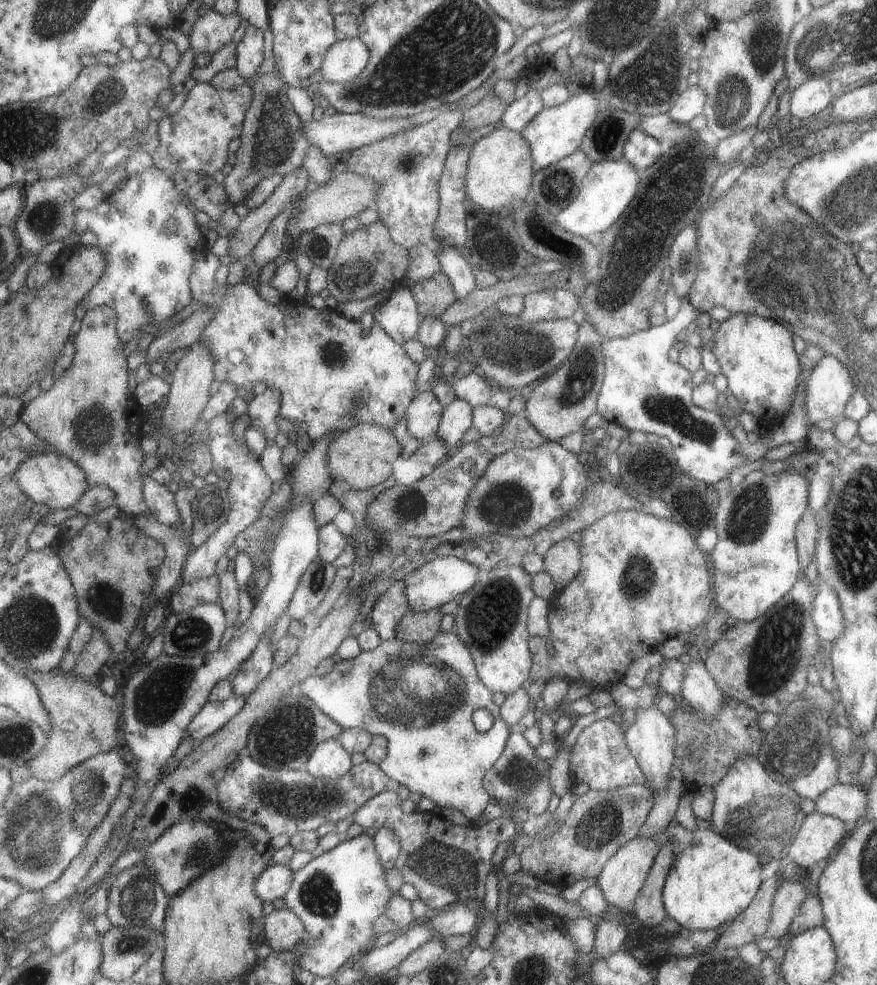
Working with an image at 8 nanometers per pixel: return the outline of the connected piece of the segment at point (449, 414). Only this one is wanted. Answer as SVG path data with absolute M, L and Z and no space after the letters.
M457 398L453 404L445 408L439 438L443 438L449 444L449 448L461 446L463 434L469 428L473 428L473 418L475 418L475 406L463 398Z

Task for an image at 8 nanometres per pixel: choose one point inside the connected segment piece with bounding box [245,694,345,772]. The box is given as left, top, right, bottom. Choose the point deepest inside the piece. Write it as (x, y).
(285, 738)

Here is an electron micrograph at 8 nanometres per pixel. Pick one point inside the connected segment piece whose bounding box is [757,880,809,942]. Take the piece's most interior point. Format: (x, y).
(786, 903)

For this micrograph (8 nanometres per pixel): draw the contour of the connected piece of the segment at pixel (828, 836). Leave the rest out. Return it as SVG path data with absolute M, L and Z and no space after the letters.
M811 812L797 830L795 842L791 842L787 850L787 858L797 866L811 870L819 860L831 854L831 850L847 836L847 832L847 822L835 816Z

